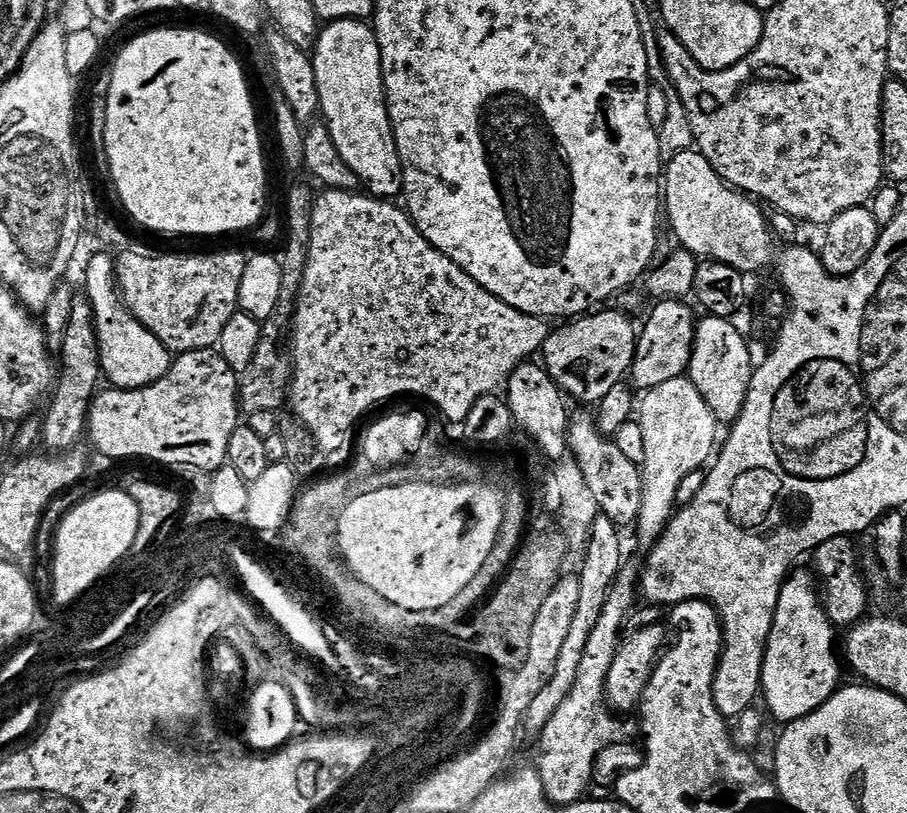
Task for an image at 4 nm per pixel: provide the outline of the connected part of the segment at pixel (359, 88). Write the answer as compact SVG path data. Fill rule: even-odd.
M334 20L325 23L311 53L316 85L320 95L320 112L327 124L338 153L349 164L350 170L366 185L367 191L377 198L396 198L404 191L404 167L396 149L392 120L388 117L388 101L384 91L384 71L376 33L362 20Z

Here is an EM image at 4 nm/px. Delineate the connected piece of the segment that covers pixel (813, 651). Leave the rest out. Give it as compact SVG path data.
M799 571L789 575L780 591L760 683L762 700L768 703L773 718L783 722L809 716L822 707L842 684L837 629L824 612L822 596L813 573Z

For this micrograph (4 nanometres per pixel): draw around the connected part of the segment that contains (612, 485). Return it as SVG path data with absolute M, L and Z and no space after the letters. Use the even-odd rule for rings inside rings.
M580 414L573 415L569 421L568 447L572 458L580 466L584 479L596 499L601 515L606 516L619 528L635 525L642 506L641 482L643 473L639 465L632 463L626 454L608 438L602 436L595 419Z

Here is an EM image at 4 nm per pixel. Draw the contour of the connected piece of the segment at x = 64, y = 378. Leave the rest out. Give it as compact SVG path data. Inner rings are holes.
M75 295L72 312L64 334L63 348L60 351L62 366L54 386L50 408L42 418L41 443L56 454L71 451L83 439L87 429L88 412L102 378L100 350L97 346L95 312L91 301L85 295Z

